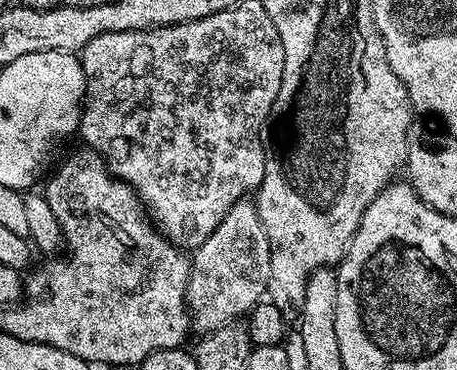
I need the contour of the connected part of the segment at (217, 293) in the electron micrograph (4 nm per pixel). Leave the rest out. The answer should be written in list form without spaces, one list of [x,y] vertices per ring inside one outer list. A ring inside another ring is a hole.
[[[243,200],[235,204],[231,210],[224,216],[224,220],[220,220],[220,224],[216,228],[216,232],[212,232],[212,236],[208,236],[208,240],[204,240],[204,244],[200,244],[198,249],[193,251],[190,258],[190,279],[188,280],[188,288],[186,289],[186,307],[190,310],[190,325],[195,331],[199,330],[199,335],[205,336],[212,333],[216,328],[227,326],[229,322],[239,321],[243,316],[249,315],[250,311],[263,301],[264,295],[267,293],[270,285],[270,241],[264,232],[264,224],[258,215],[258,207],[253,201]]]

